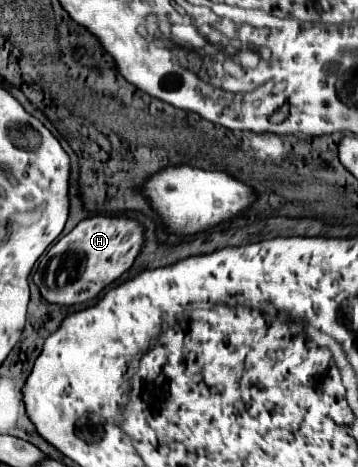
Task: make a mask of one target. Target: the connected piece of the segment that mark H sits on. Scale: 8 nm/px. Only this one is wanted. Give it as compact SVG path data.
M95 215L83 219L37 261L33 283L49 303L77 305L93 301L107 285L119 279L135 261L143 243L143 227L125 215Z

